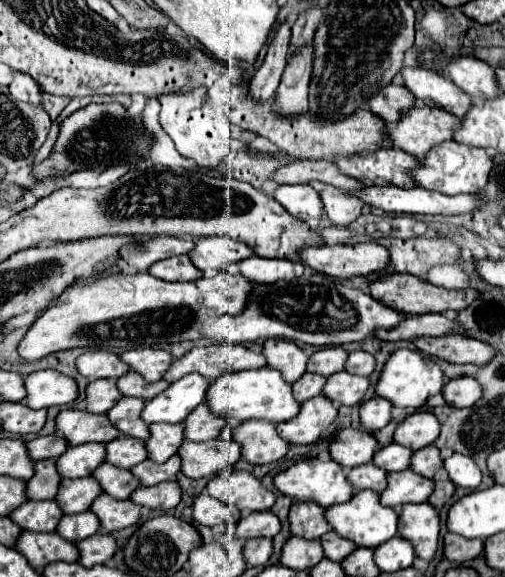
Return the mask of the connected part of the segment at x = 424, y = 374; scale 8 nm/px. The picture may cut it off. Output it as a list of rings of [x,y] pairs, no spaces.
[[[398,349],[392,353],[388,359],[380,381],[376,385],[376,395],[392,401],[396,407],[410,407],[410,409],[420,409],[428,403],[430,397],[438,395],[444,387],[444,371],[438,365],[436,359],[420,355],[420,351],[410,351],[410,349]]]

